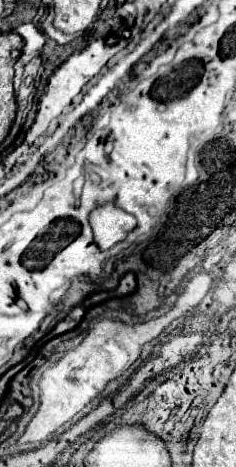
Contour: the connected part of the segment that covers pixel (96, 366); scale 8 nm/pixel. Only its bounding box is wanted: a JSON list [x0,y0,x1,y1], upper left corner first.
[20,272,212,444]

